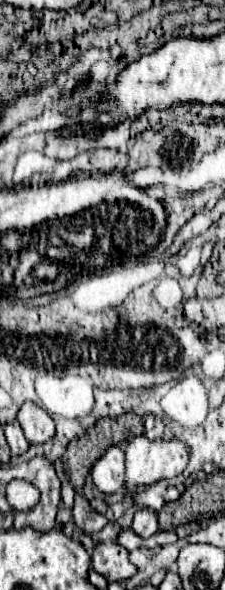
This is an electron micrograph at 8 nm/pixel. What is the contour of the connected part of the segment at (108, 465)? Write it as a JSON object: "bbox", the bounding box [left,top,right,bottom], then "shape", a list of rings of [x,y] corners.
{"bbox":[93,447,125,493],"shape":[[[119,447],[107,449],[107,453],[93,465],[93,483],[103,493],[115,493],[125,483],[125,453]]]}

